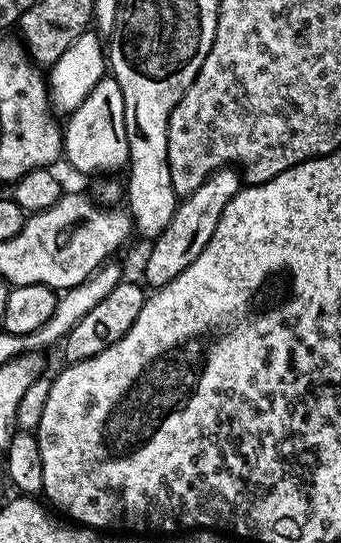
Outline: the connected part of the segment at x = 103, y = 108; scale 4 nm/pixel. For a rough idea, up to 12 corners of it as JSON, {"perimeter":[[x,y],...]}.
{"perimeter":[[104,77],[64,123],[64,159],[127,166],[124,93]]}

